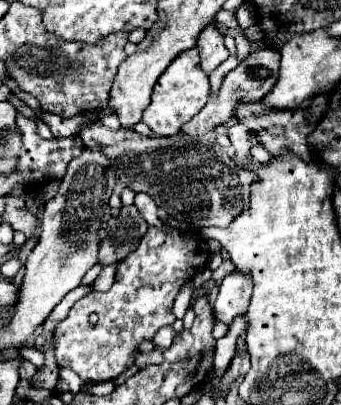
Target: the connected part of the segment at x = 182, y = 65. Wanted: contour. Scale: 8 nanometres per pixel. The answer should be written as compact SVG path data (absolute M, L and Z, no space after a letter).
M194 47L190 51L180 53L172 61L172 65L160 75L152 91L152 101L142 113L142 121L154 131L154 135L176 135L178 129L186 121L190 121L202 109L202 105L206 105L208 95L210 95L210 83L200 69L198 47Z

